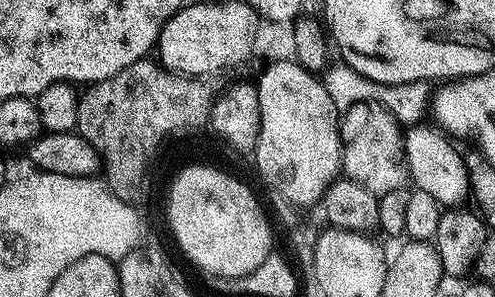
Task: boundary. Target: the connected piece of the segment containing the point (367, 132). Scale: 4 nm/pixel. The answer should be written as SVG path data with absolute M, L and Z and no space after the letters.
M377 108L377 111L362 124L361 131L350 142L348 139L341 155L341 168L344 177L362 186L371 194L380 196L402 189L409 178L402 123L388 110Z

